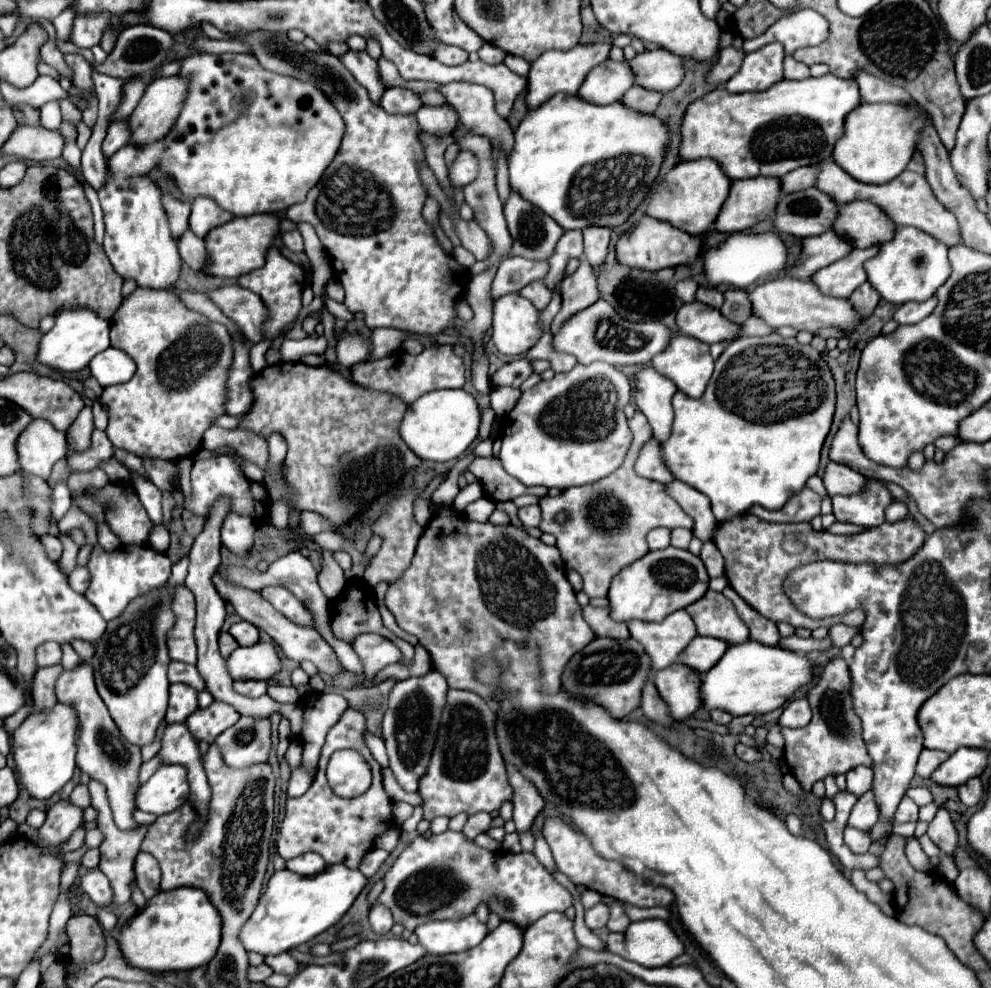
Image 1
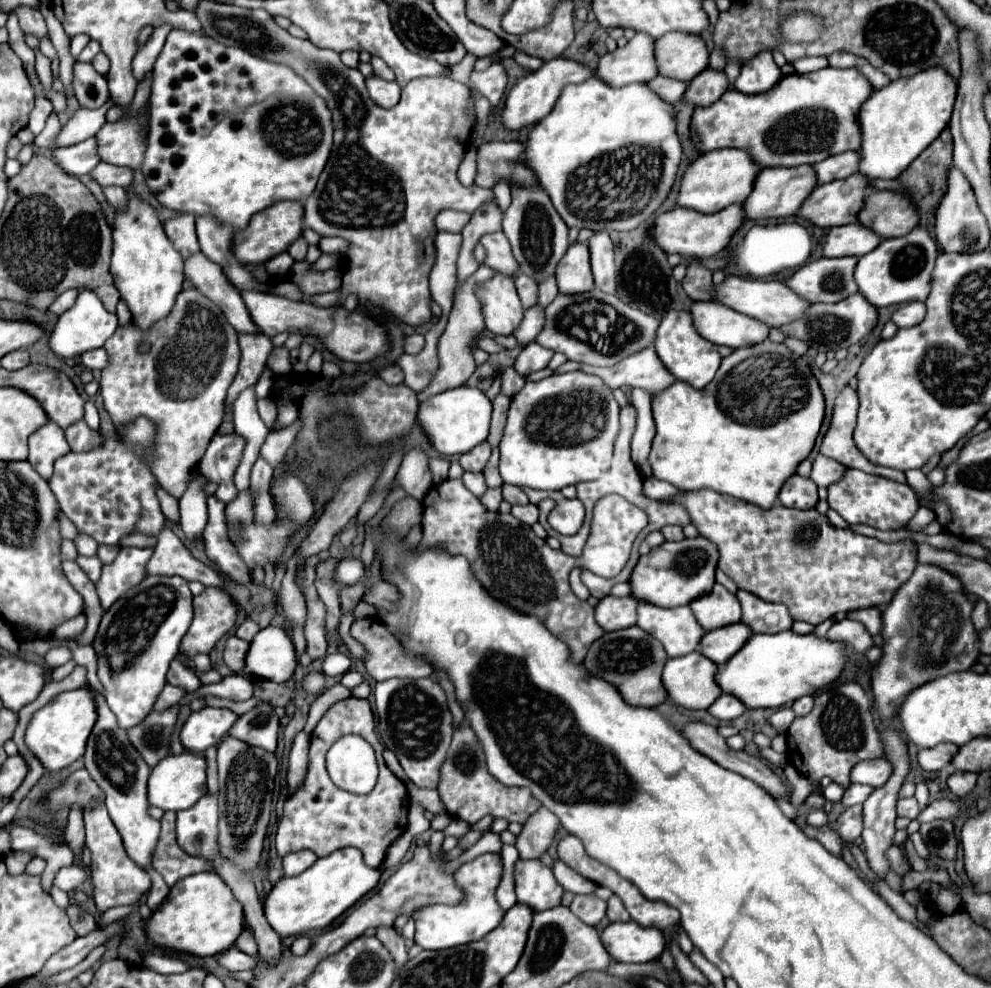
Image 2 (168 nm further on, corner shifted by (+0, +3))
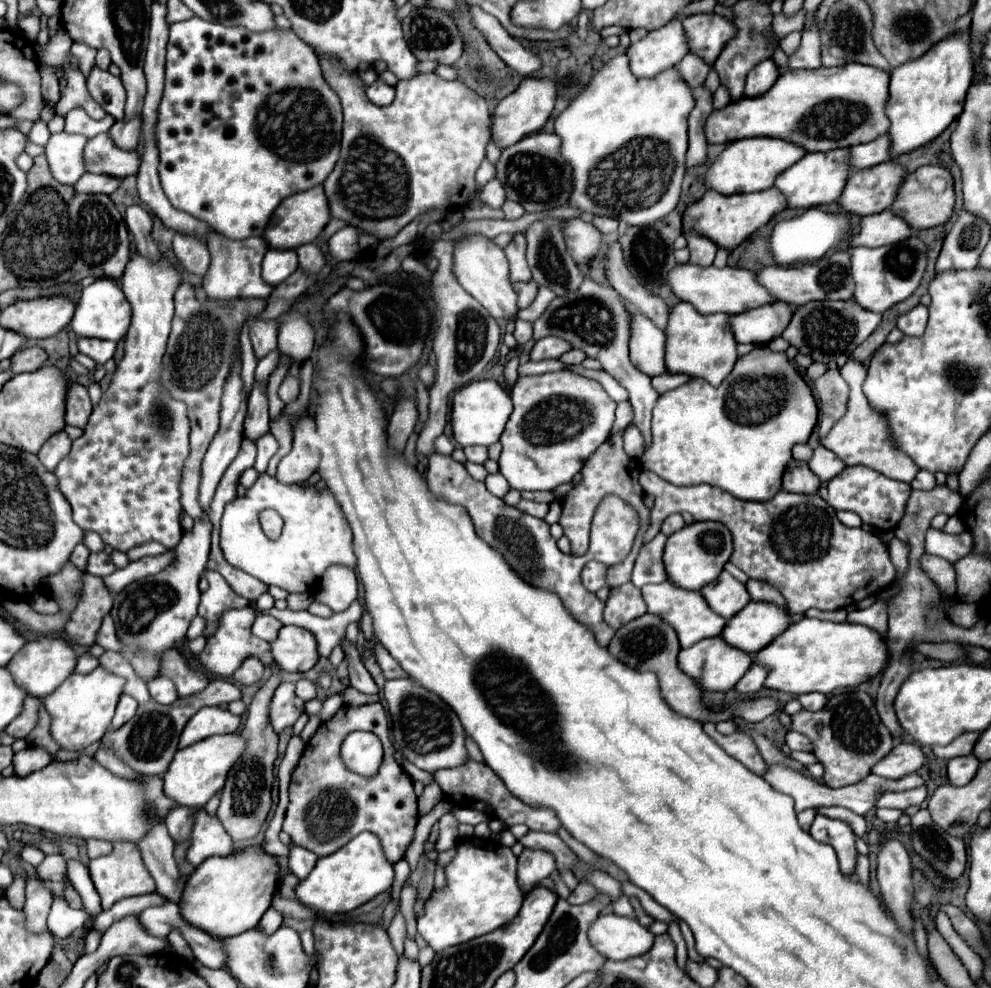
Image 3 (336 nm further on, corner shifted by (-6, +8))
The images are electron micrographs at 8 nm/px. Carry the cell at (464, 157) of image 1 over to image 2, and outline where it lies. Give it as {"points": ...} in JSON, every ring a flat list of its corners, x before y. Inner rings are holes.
{"points":[[488,141,478,147,476,165,478,173,474,183,478,187,492,187,496,179,510,177,510,183,522,183,526,187,538,187,534,175,522,163,522,143,502,143,502,141]]}

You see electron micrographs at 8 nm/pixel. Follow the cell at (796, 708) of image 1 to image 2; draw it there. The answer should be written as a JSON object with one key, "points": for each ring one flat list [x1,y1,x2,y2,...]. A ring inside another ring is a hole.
{"points":[[810,695,808,697,800,697,800,699,796,699,792,703,792,711,796,713,796,717,804,717,804,715,808,715,812,711,812,703,814,703,814,699]]}

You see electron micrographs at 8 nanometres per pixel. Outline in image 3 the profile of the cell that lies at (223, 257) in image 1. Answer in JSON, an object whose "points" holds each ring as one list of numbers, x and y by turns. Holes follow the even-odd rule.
{"points":[[314,186,310,190,298,192,286,200,282,200,282,204,276,208,272,222,266,228,264,238,268,240,270,248,280,248,280,250,288,250,288,248,298,248,302,244,314,242,320,232,324,230,324,226,328,224,330,216,328,216,328,198,324,196,324,188,322,186]]}

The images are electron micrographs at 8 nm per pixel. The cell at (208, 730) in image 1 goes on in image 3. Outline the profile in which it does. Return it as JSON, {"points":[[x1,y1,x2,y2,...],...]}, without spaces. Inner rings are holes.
{"points":[[202,708,184,726,178,748,186,748,194,742,200,742,200,740,212,736,212,734,236,732,236,730,240,730,240,722,242,722,240,716,230,714,226,708]]}

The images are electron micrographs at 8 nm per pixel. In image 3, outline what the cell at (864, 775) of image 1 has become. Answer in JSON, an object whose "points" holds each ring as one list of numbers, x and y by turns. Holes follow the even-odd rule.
{"points":[[902,742,872,768,872,774,896,780,896,778,916,772,924,764,924,760,926,760,926,754,922,752,918,744]]}

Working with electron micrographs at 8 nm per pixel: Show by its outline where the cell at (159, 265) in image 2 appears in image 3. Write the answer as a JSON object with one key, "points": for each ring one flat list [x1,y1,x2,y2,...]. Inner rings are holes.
{"points":[[136,254,124,274,122,274,122,290,132,304,132,324,124,340,124,356,116,364,108,390,102,394,102,400,90,414,88,424,84,426,84,434,72,442,70,454,58,464,56,478,58,488,66,496,72,506,74,522,82,530,98,532,100,538,110,544,114,550,126,552,138,544,160,542,168,550,176,548,182,538,180,526,180,480,184,470,184,460,188,458,188,434,190,424,186,416,186,404,180,400,172,400,168,392,164,392,160,372,162,372,162,356,170,336,170,322,174,316,174,292,180,286,182,278,176,268,172,268,166,260,158,264,150,262]]}

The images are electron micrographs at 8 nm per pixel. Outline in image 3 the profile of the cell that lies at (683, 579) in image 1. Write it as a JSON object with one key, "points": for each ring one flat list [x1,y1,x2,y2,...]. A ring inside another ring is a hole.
{"points":[[712,520,692,522,684,526,680,532,668,536,664,548,664,566,674,584,688,590,700,590,704,584,716,580,716,576,728,562,730,554,732,554,732,534,728,532,728,528,724,528,724,524]]}

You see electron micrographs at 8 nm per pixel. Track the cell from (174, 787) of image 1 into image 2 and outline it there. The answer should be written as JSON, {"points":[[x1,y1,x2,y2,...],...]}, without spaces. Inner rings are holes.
{"points":[[180,753,164,757,150,773,148,779,148,801,164,811,182,811,194,805,206,793,206,761,196,753]]}

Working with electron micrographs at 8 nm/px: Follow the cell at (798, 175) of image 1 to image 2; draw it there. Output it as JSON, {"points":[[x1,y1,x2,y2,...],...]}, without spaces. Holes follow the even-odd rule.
{"points":[[846,151,838,153,834,157,828,157,826,161,820,161,814,165,818,185,820,183,830,183,834,179,844,179,850,177,852,173,858,171,858,153,856,151]]}

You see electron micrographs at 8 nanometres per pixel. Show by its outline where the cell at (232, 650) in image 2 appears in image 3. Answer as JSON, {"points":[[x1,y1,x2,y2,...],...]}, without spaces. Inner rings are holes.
{"points":[[248,658,236,672,234,672,234,684,238,686,250,686,256,684,264,674,264,664,256,658]]}

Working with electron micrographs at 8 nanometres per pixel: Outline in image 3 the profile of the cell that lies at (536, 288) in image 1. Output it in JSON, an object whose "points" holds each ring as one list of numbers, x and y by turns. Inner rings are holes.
{"points":[[516,282,516,284,512,284,512,288,514,288,514,292,518,292,518,308,520,310,528,308,534,302,536,292,538,292,538,286,534,282,526,282,526,284]]}

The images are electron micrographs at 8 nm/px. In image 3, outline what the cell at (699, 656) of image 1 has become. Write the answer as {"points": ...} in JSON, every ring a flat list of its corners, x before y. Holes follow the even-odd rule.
{"points":[[752,600,744,612,738,612,732,620,728,620,722,638,748,654,756,654,790,624,792,620,788,620,776,604,756,604]]}

